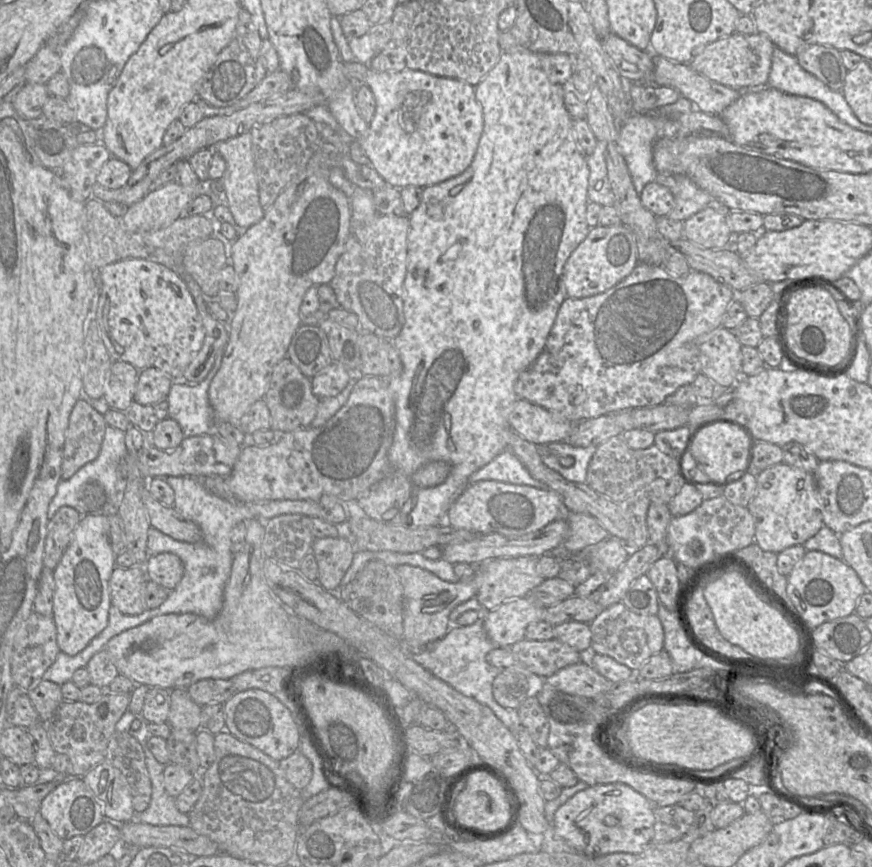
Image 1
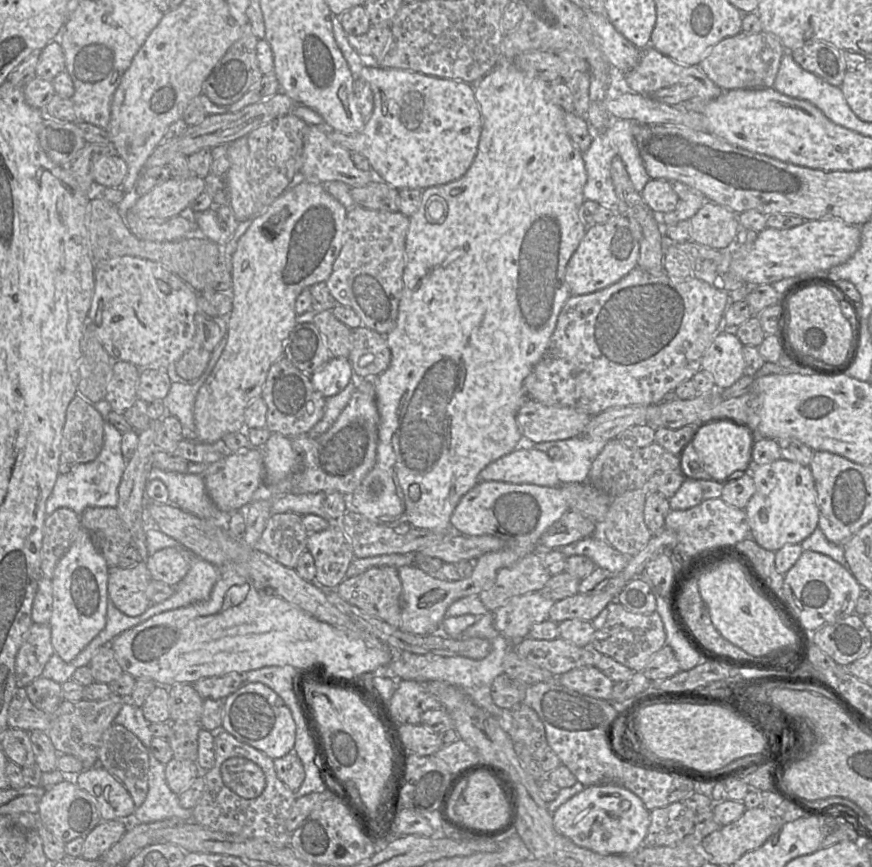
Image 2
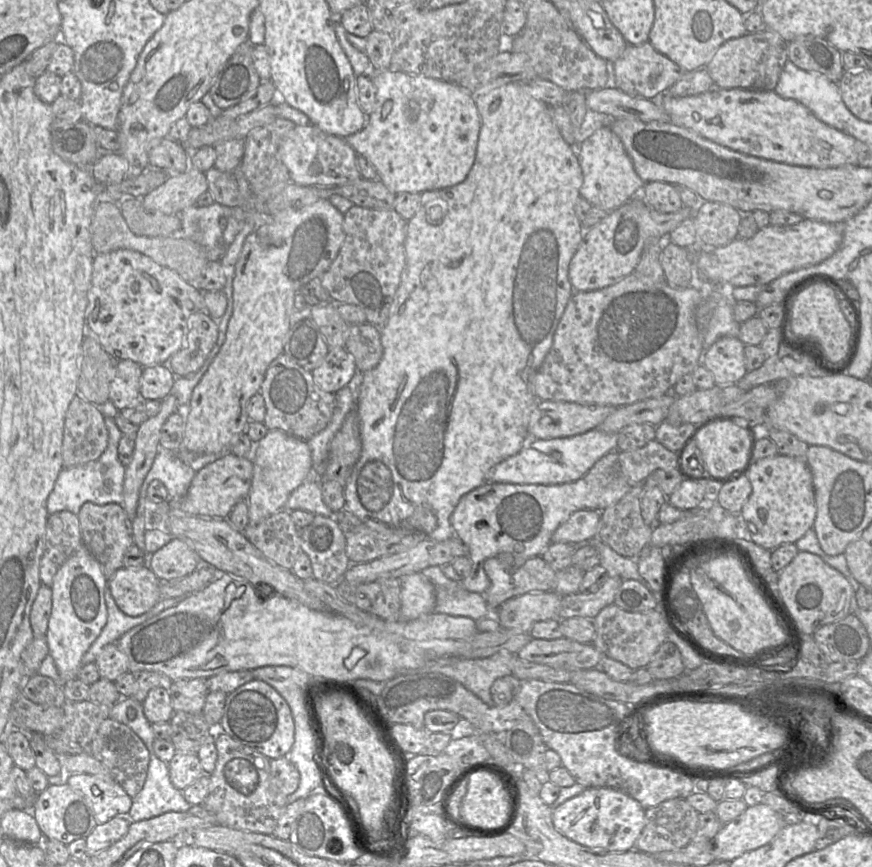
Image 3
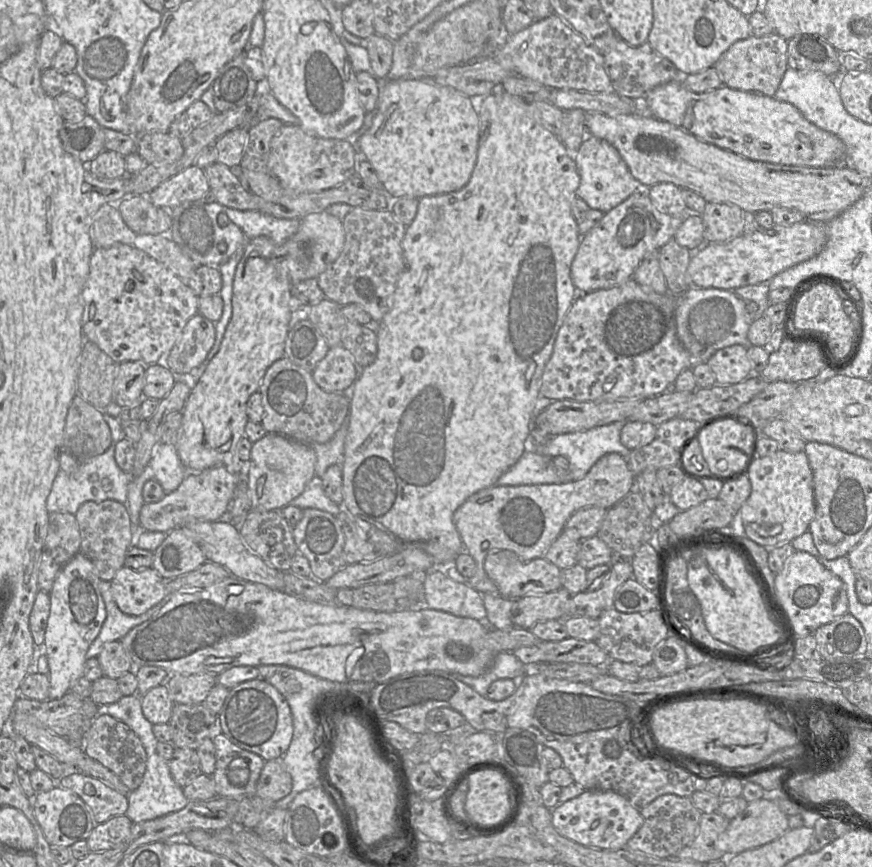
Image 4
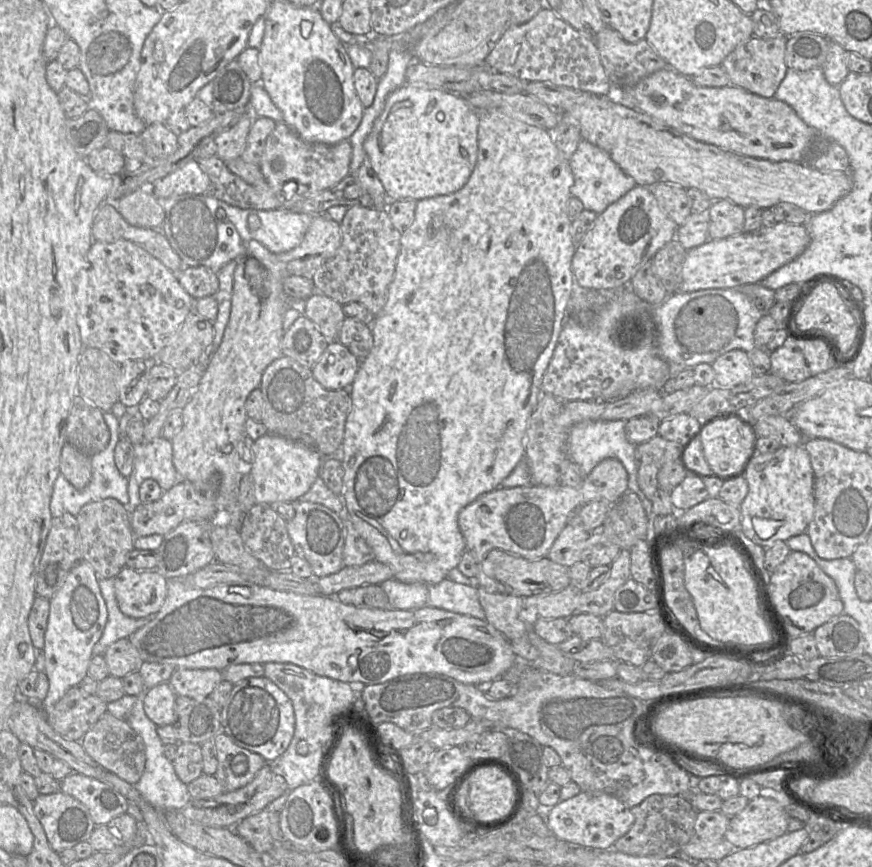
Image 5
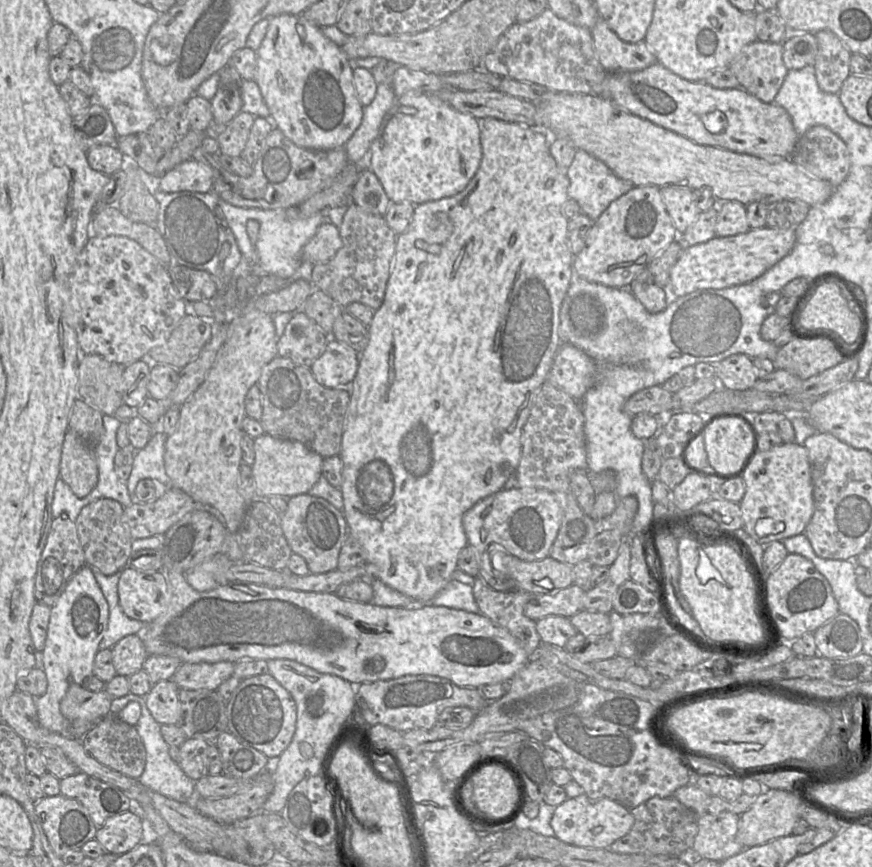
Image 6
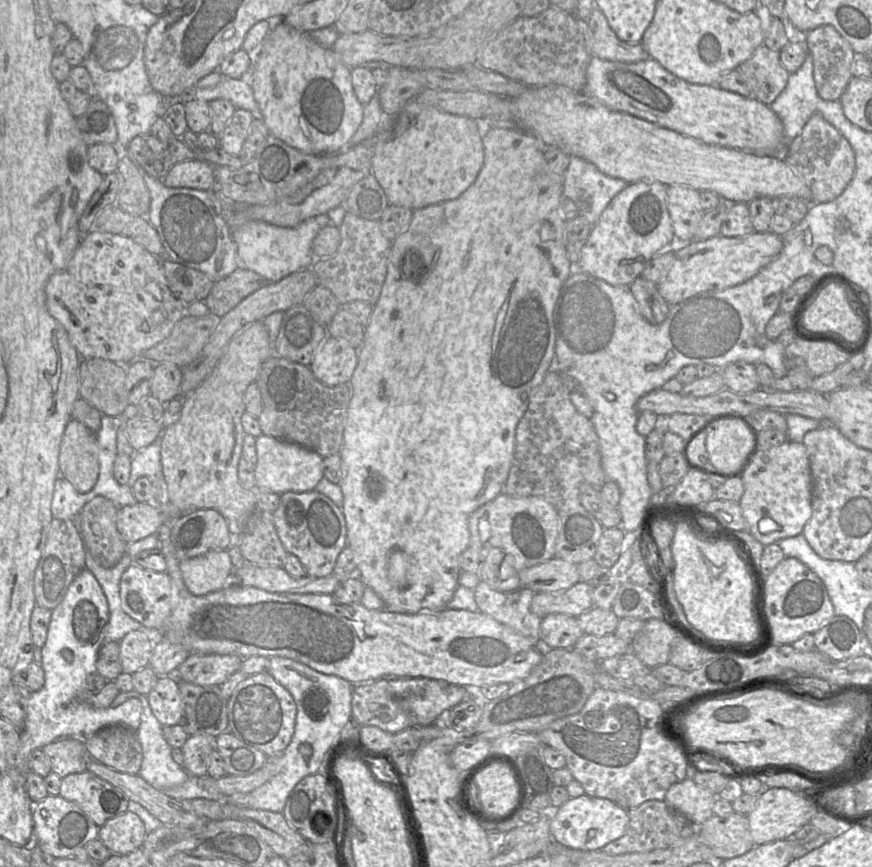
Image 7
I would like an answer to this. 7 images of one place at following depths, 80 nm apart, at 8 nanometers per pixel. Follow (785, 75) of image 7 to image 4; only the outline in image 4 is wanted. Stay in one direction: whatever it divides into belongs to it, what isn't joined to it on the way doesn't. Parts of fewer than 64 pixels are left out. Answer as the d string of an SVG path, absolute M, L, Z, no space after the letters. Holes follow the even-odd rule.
M777 33L748 38L734 42L716 61L716 69L723 85L747 92L774 96L788 67L787 41Z

